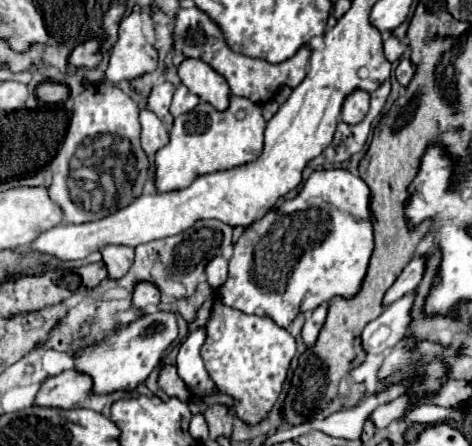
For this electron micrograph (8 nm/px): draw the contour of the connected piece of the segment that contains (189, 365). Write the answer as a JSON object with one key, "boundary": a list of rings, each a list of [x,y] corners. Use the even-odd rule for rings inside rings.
{"boundary":[[[202,325],[186,337],[186,341],[182,343],[182,347],[178,351],[176,369],[178,369],[178,377],[186,383],[190,399],[218,395],[218,387],[210,379],[208,371],[204,369],[204,361],[200,357],[200,349],[202,349],[206,337],[208,337],[206,327]]]}

